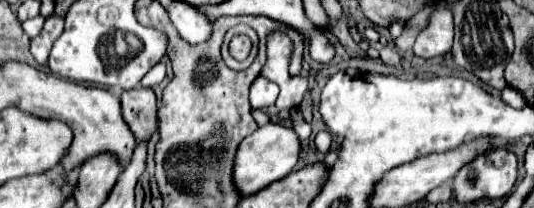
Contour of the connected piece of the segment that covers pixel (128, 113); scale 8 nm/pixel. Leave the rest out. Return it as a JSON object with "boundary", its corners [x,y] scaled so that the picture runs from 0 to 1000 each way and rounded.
{"boundary":[[[253,418],[227,457],[230,572],[245,611],[257,678],[279,678],[294,630],[294,466],[287,428]]]}

